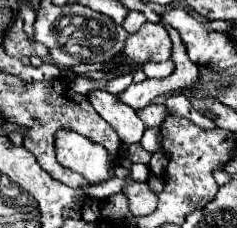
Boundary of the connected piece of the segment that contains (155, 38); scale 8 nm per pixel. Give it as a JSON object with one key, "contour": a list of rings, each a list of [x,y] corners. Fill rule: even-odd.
{"contour":[[[146,22],[136,34],[132,34],[120,54],[120,62],[164,62],[170,58],[170,36],[162,24]]]}

